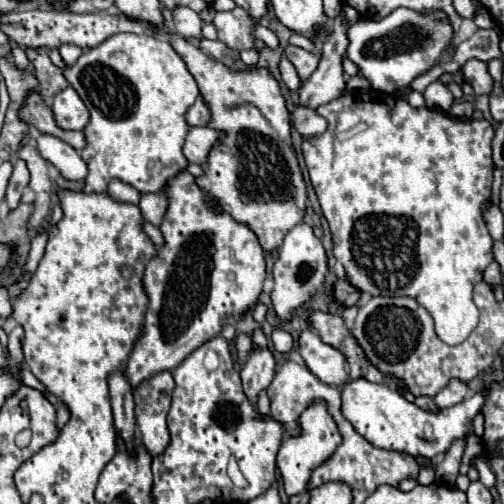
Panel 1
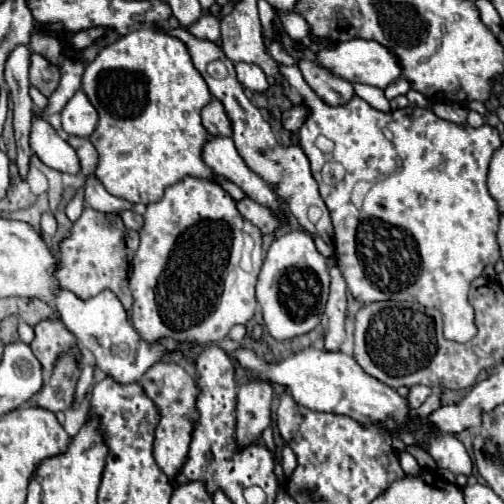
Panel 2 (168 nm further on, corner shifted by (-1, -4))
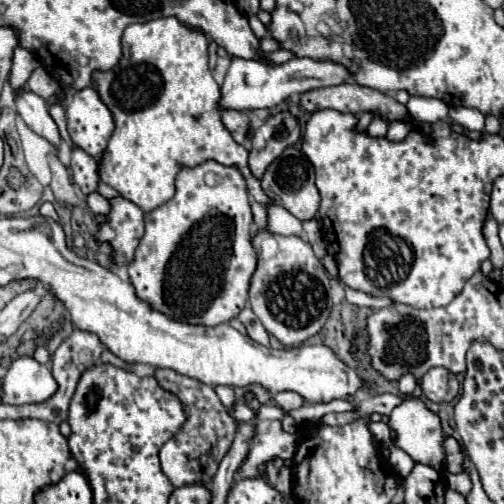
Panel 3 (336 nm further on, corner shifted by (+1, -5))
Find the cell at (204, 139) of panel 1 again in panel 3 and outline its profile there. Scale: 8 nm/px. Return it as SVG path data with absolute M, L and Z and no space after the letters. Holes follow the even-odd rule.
M270 200L264 208L268 214L268 226L266 228L270 232L282 234L282 236L302 236L302 222L298 222L298 218L292 216L286 208L276 204L274 200Z

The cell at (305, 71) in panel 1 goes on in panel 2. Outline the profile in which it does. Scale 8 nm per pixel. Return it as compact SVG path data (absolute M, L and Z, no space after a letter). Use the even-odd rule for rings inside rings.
M300 59L298 65L304 75L304 81L316 91L316 95L324 103L336 107L336 105L348 103L356 95L352 83L348 83L346 79L336 79L336 75L328 75L328 71L324 71L322 67L316 67L316 63L308 59Z

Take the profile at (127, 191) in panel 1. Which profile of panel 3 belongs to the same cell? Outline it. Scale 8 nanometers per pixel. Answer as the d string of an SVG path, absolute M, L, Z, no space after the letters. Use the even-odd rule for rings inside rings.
M72 148L72 178L84 196L98 192L98 162L82 148Z

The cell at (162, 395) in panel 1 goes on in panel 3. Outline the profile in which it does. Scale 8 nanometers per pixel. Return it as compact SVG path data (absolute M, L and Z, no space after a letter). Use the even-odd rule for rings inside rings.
M156 368L154 378L158 380L160 388L166 388L166 392L178 396L186 412L186 422L182 430L178 430L178 434L160 448L162 472L168 476L174 488L190 482L204 482L204 484L210 482L214 478L214 472L218 470L220 460L224 458L234 440L236 432L234 418L224 410L212 386L206 386L194 378L182 376L168 368Z

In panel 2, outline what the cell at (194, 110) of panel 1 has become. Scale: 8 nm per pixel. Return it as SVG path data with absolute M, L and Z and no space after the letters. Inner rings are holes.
M214 99L204 111L202 111L202 123L204 127L208 127L208 131L216 137L230 137L232 135L232 123L224 111L224 105Z

